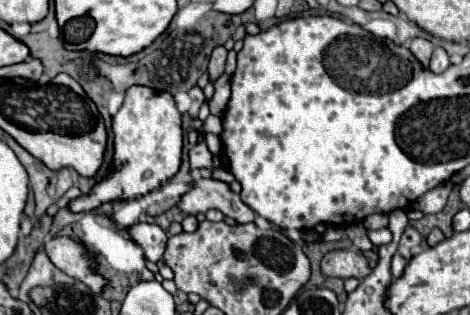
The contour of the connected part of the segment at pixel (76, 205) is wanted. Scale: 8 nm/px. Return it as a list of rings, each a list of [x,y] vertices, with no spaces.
[[[133,85],[125,93],[125,101],[121,109],[113,117],[113,133],[115,133],[115,171],[107,175],[101,183],[97,183],[91,193],[85,197],[77,197],[69,203],[69,211],[83,213],[93,211],[105,201],[113,199],[133,199],[145,195],[165,181],[169,181],[181,165],[181,115],[175,107],[175,99],[167,91],[153,91],[145,85]]]

